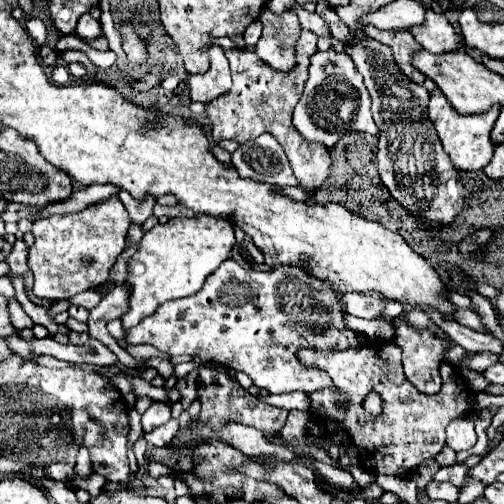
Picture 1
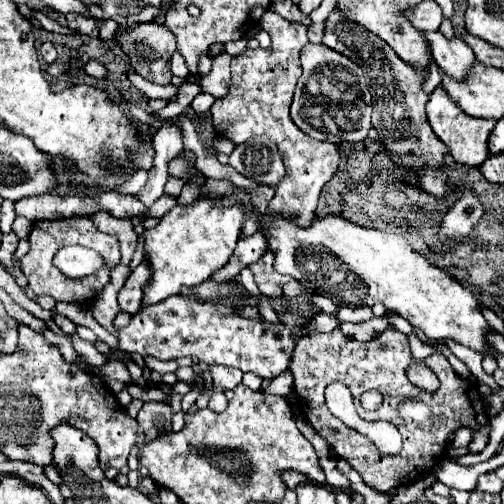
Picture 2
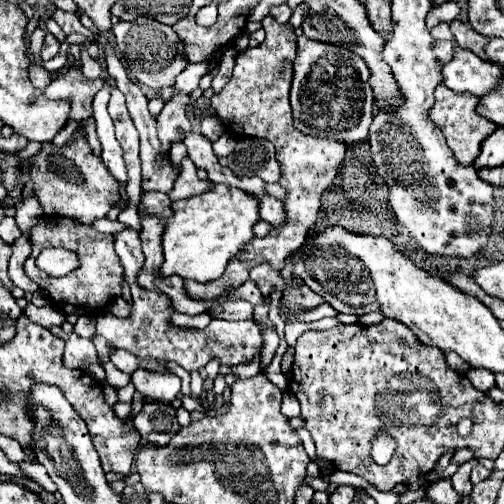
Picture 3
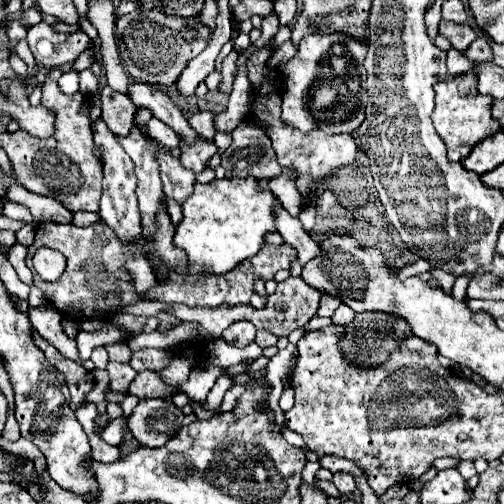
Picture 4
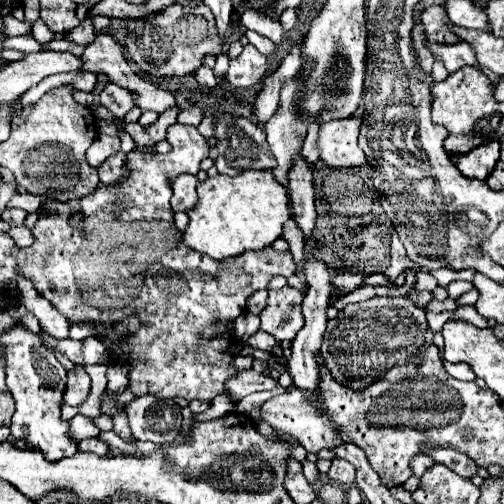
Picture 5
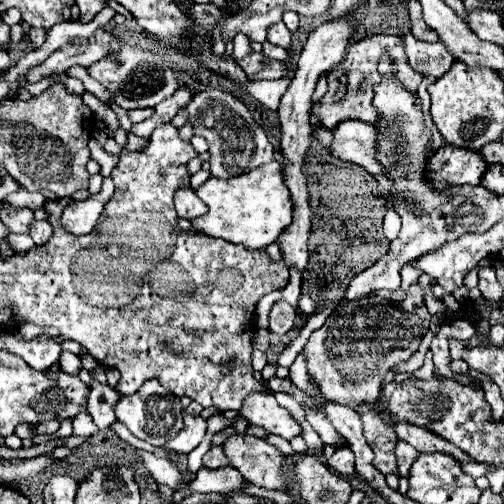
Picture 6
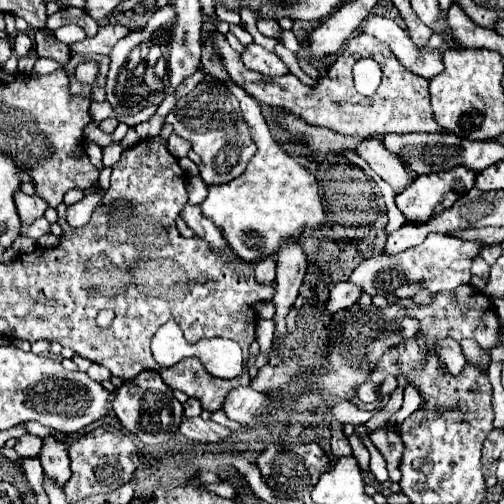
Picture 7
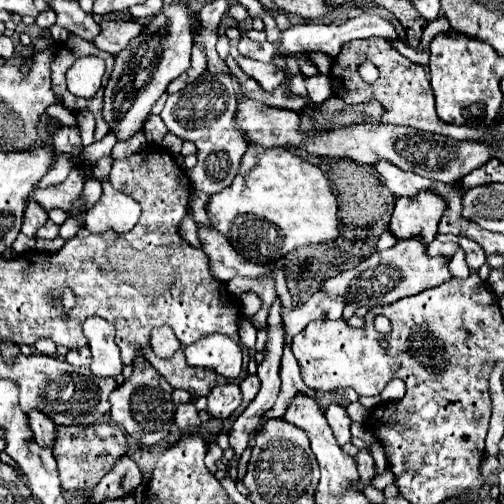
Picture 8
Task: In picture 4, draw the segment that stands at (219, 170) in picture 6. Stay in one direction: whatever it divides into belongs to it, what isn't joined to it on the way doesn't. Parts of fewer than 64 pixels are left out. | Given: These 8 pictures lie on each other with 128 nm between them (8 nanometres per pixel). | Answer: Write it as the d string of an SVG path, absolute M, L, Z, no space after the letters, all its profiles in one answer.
M242 122L232 132L232 138L232 146L222 156L222 166L228 176L252 176L258 180L272 180L274 176L280 176L282 168L272 150L272 142L268 140L264 130L254 124Z

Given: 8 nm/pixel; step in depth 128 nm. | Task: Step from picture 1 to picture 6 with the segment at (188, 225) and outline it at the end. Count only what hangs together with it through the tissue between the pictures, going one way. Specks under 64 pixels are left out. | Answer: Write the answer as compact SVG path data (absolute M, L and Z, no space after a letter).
M270 162L226 180L208 178L198 190L198 198L208 206L208 214L194 218L192 228L204 236L222 238L232 244L244 244L246 248L266 248L276 242L280 232L292 222L292 200L284 186L284 174L280 162Z

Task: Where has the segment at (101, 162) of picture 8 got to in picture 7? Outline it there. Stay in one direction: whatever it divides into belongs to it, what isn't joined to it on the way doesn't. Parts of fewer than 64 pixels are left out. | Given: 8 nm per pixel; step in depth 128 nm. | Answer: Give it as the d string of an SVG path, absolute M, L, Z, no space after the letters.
M110 144L110 146L102 148L102 154L104 154L102 162L104 162L104 166L112 166L112 164L116 164L116 162L120 160L122 150L124 150L124 148L122 148L120 144Z

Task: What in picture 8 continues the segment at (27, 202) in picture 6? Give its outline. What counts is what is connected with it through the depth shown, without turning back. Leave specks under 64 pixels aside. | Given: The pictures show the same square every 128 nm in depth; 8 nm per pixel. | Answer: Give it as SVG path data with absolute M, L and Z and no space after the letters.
M32 198L28 200L30 204L26 204L26 210L24 210L24 224L22 224L22 232L26 236L34 236L36 230L48 220L48 212L44 208L40 208L38 202L34 202Z

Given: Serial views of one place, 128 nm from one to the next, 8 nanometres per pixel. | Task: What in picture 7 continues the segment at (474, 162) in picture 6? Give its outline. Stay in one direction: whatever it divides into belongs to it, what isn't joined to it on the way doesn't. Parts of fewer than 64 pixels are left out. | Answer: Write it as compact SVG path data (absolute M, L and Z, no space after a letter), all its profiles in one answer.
M452 168L446 172L432 172L420 174L402 194L396 196L396 206L408 220L426 220L432 212L440 212L440 208L450 208L464 192L474 188L476 172L468 168Z

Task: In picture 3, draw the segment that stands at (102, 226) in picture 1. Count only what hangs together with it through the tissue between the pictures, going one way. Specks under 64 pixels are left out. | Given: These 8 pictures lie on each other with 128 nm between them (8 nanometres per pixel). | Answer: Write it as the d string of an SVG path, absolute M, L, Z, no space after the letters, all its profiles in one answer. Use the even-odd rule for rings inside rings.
M42 216L38 224L30 230L30 242L32 242L32 254L24 262L24 272L30 280L34 280L41 290L50 292L52 302L64 310L66 314L86 314L86 316L98 316L114 298L120 296L122 292L122 266L120 260L114 252L114 238L108 234L100 234L92 226L84 226L78 220L64 218L64 216ZM46 246L62 246L70 248L72 252L78 252L82 258L82 264L78 270L70 272L68 276L54 278L54 276L44 276L40 278L40 268L36 266L36 256L46 248Z

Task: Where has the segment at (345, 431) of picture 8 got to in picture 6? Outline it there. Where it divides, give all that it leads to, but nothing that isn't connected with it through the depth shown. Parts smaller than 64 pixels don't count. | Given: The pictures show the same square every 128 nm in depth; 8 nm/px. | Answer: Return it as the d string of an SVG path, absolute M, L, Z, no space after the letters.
M340 448L340 452L336 452L328 462L328 468L340 476L354 476L356 470L354 470L354 454L350 448Z

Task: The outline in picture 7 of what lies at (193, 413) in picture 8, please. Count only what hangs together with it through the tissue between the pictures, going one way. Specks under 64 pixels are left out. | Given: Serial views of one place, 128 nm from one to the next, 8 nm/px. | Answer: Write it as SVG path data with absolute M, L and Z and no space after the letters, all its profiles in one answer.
M184 418L180 424L180 432L192 442L200 442L200 444L218 444L232 436L230 428L224 428L216 422L202 418Z

